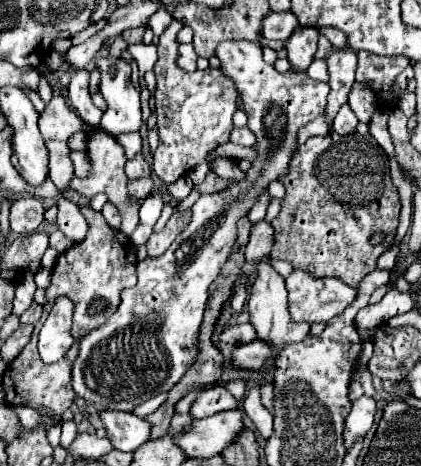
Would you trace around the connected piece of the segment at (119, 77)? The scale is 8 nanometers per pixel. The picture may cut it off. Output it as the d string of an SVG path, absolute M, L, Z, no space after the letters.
M97 54L93 58L95 68L101 72L101 82L99 82L99 90L107 102L107 112L103 114L99 128L109 132L111 136L119 136L123 132L137 132L143 124L141 120L141 104L139 104L139 92L131 82L131 66L123 56L103 56Z

